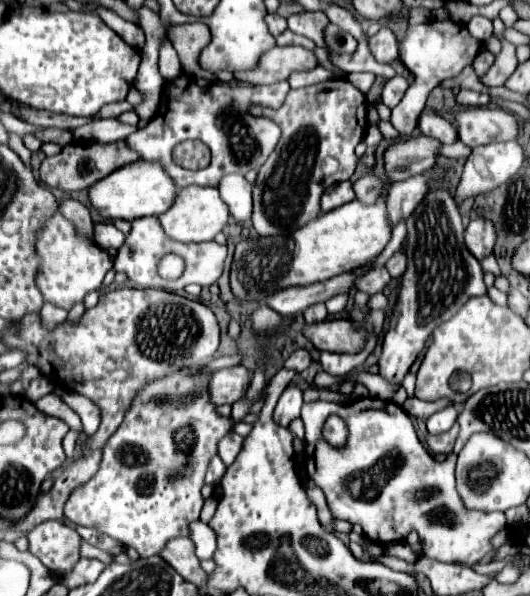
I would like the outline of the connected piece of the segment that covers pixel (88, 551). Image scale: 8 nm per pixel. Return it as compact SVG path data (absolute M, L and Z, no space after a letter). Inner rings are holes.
M83 540L83 544L81 544L81 556L97 558L97 560L101 560L101 562L105 562L105 564L111 564L111 554L107 554L107 552L103 552L103 550L87 544L85 540Z

